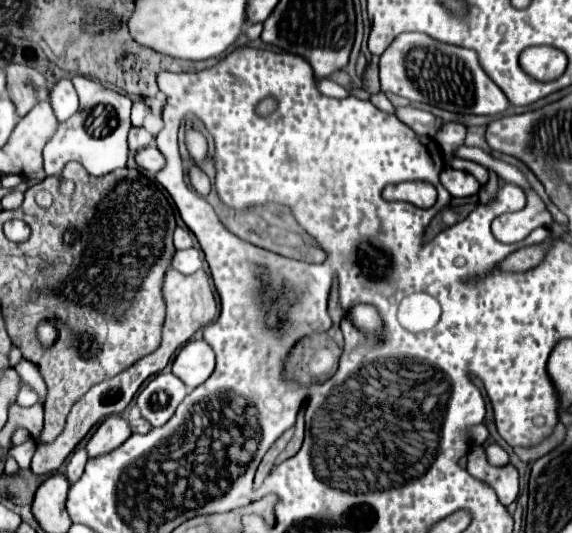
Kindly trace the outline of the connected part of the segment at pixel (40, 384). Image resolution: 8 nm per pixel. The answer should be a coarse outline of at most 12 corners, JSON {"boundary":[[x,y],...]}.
{"boundary":[[24,361],[16,363],[16,373],[34,387],[44,403],[46,387],[38,369]]}

